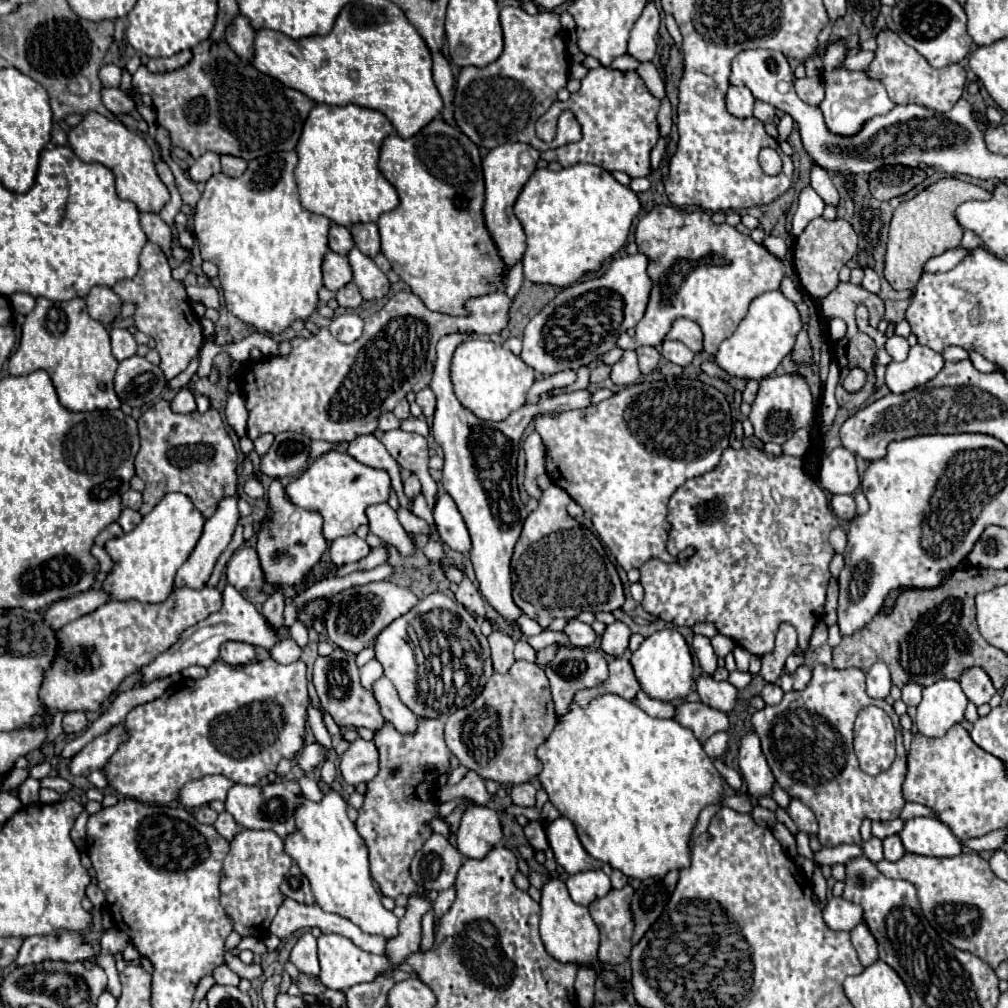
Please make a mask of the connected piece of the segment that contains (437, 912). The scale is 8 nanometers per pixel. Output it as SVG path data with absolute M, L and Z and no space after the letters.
M454 885L438 893L438 897L436 897L434 905L432 905L432 911L434 911L434 923L440 923L440 919L442 919L442 917L448 913L448 909L452 907L454 899L456 899L456 887L454 887Z

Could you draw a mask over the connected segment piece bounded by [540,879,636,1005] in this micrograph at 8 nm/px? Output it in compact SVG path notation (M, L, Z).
M550 879L544 887L542 887L542 917L540 917L540 937L544 941L546 951L560 963L576 963L578 967L592 967L596 971L596 977L608 987L608 989L618 989L622 991L624 999L630 1005L636 1005L634 993L632 993L632 985L630 981L622 979L616 971L612 969L602 969L602 965L598 963L598 945L600 945L600 933L598 927L594 925L590 913L586 907L576 905L570 895L568 889L564 885L564 881L558 879Z

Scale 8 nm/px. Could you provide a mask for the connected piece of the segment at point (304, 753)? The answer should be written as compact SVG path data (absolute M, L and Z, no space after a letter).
M306 737L306 743L304 743L302 751L298 753L298 765L300 765L300 769L302 769L304 773L310 773L316 765L324 763L324 759L326 759L324 747L322 747L318 741Z

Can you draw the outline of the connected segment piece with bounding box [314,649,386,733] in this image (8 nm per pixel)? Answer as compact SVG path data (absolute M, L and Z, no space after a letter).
M334 649L330 657L318 657L314 663L314 687L320 697L320 707L326 709L334 721L340 727L368 727L374 733L380 731L386 723L386 719L380 713L380 707L376 707L376 701L372 695L362 689L360 677L358 677L358 667L354 663L354 655L346 653L342 649Z

